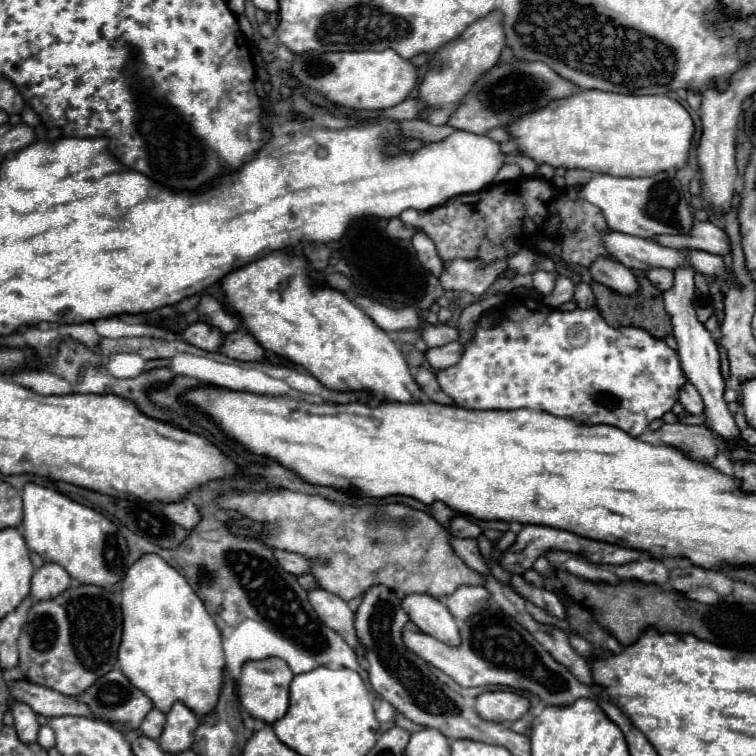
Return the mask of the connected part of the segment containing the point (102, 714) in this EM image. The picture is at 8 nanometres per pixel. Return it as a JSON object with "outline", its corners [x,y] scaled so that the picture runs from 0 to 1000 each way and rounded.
{"outline":[[[149,885],[142,893],[131,896],[110,919],[104,919],[99,925],[104,930],[118,933],[118,938],[120,938],[120,943],[123,943],[126,951],[134,951],[134,954],[147,956],[160,970],[181,967],[184,959],[187,959],[187,954],[192,951],[192,946],[202,938],[202,930],[197,927],[197,922],[192,922],[184,911],[179,911],[171,903],[171,898],[157,885]]]}

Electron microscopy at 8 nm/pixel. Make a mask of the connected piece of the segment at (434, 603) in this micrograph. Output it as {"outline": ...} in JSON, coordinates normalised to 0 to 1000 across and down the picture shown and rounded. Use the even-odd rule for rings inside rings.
{"outline":[[[544,784],[530,792],[530,806],[560,837],[591,853],[607,853],[607,829],[581,792],[562,784]]]}

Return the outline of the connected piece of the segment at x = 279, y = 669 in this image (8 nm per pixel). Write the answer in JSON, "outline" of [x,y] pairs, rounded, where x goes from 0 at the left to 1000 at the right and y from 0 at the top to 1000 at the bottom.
{"outline":[[[356,869],[345,874],[327,874],[319,888],[319,898],[313,901],[313,919],[319,933],[327,938],[327,943],[337,951],[345,951],[351,956],[369,954],[382,935],[382,903],[388,898],[388,890],[382,880],[374,872]]]}

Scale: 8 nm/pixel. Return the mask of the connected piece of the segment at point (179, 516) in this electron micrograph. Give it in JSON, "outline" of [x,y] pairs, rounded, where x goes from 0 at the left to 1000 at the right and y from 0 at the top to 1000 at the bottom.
{"outline":[[[245,657],[245,660],[237,660],[237,663],[229,663],[229,665],[216,665],[213,668],[213,676],[221,687],[226,687],[229,692],[245,697],[245,700],[253,700],[263,692],[263,679],[258,673],[258,668]]]}

